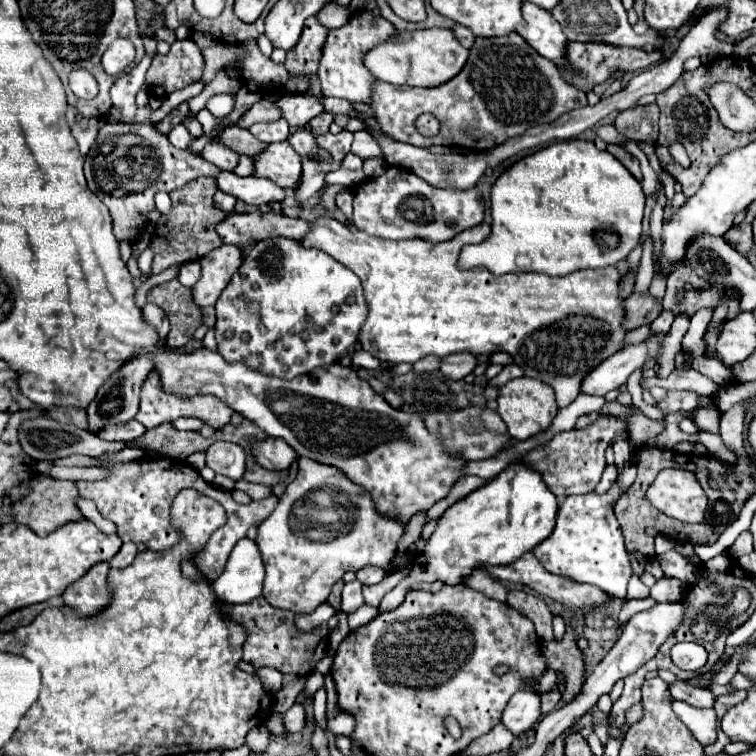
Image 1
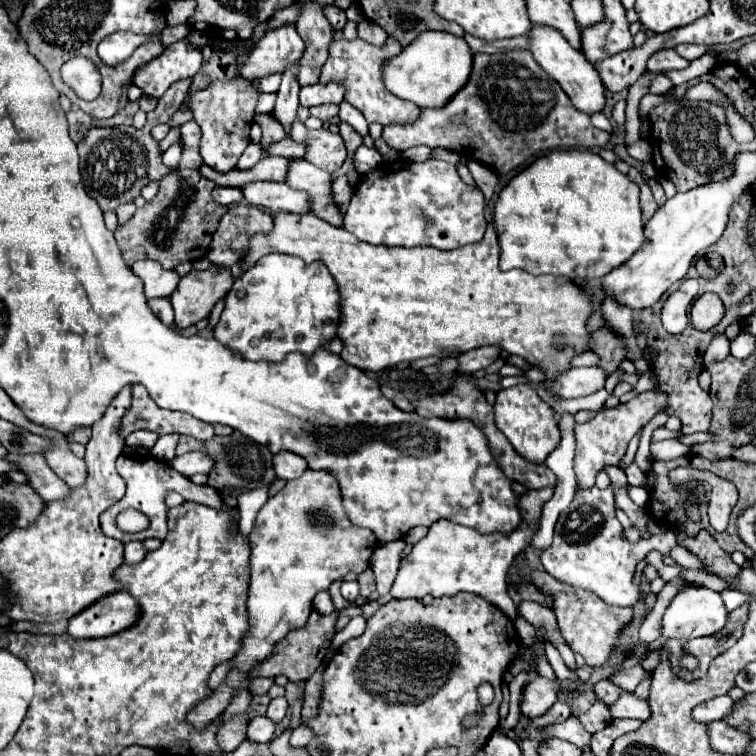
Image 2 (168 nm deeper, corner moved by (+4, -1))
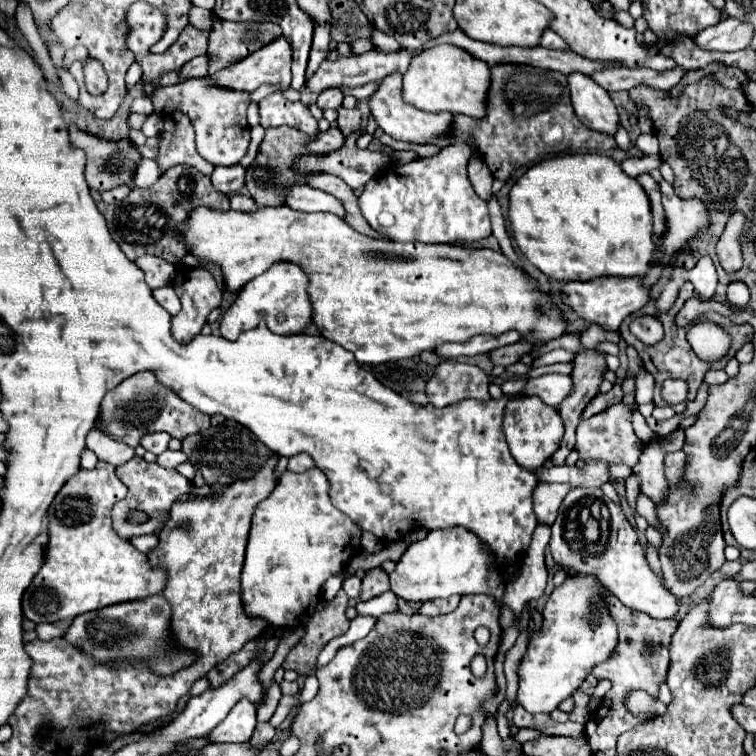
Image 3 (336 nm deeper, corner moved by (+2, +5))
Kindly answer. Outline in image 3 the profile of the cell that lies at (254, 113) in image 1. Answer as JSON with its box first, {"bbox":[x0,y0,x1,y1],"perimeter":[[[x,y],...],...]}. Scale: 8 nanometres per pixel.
{"bbox":[247,127,309,207],"perimeter":[[[269,127],[265,129],[265,139],[259,147],[259,155],[253,163],[253,169],[247,169],[247,189],[251,193],[251,197],[255,199],[255,203],[259,207],[275,207],[275,205],[283,205],[283,193],[287,193],[287,189],[295,183],[305,183],[303,177],[305,175],[293,175],[291,173],[291,161],[305,153],[305,143],[309,141],[309,135],[291,129],[291,127]]]}

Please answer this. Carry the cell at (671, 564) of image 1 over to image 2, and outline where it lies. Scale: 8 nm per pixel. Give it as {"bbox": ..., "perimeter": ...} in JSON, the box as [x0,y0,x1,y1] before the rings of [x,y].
{"bbox":[721,589,755,611],"perimeter":[[[735,589],[723,591],[721,597],[723,597],[723,603],[725,603],[725,607],[727,607],[729,611],[733,611],[733,609],[745,605],[745,603],[751,603],[751,601],[755,599],[753,595],[745,595],[745,593],[739,593],[739,591],[735,591]]]}

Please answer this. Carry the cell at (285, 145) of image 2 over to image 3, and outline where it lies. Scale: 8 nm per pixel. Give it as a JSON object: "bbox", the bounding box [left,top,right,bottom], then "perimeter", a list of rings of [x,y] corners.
{"bbox":[307,127,345,153],"perimeter":[[[331,127],[329,131],[319,133],[313,141],[307,141],[307,151],[311,151],[311,153],[329,153],[329,151],[339,149],[343,145],[343,141],[345,141],[345,135],[337,127]]]}

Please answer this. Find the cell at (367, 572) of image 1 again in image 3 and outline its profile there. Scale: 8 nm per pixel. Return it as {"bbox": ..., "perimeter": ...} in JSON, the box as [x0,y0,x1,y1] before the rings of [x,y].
{"bbox":[359,567,389,601],"perimeter":[[[375,567],[375,569],[365,573],[363,587],[361,587],[361,597],[359,599],[363,599],[363,601],[373,599],[373,597],[381,595],[387,589],[389,589],[389,575],[381,567]]]}

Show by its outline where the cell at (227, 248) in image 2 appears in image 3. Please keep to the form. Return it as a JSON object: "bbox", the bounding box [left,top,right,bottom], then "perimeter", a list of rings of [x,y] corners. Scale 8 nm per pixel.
{"bbox":[231,195,257,213],"perimeter":[[[233,195],[231,197],[231,209],[233,211],[243,211],[243,213],[253,213],[257,211],[257,205],[251,197],[245,197],[245,195]]]}

